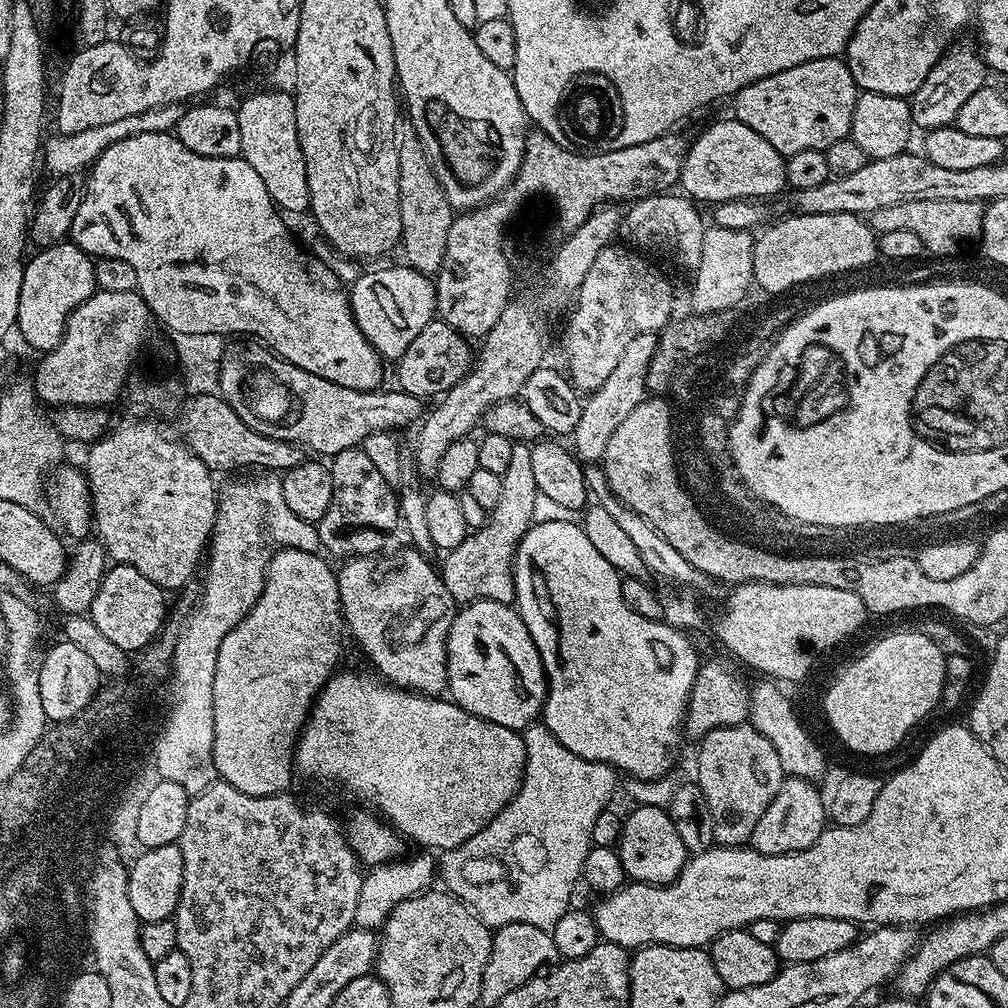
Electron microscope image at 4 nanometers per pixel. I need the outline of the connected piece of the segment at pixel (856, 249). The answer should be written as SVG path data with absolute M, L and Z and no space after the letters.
M854 212L806 214L805 216L788 214L785 220L780 220L777 224L770 224L759 233L761 236L755 237L752 245L752 257L754 258L752 279L768 292L784 292L787 288L794 287L795 284L816 280L819 276L832 276L835 272L852 272L855 268L866 267L872 259L877 259L878 256L877 233L872 231L867 219L861 218Z

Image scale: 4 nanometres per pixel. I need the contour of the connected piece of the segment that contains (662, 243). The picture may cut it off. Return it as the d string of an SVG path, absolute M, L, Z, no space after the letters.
M657 194L635 201L629 207L632 209L623 213L622 236L641 253L657 252L660 256L676 256L678 267L694 270L702 262L702 238L706 220L700 217L700 212L696 209L699 207L687 195L672 195L676 194Z

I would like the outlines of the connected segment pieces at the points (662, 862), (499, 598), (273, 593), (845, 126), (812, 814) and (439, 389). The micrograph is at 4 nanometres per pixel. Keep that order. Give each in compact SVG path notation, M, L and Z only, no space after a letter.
M642 804L632 809L629 816L623 817L624 829L618 845L625 877L637 884L668 884L676 880L688 863L690 853L686 846L682 846L682 838L678 838L674 822L668 817L667 811L658 805Z
M513 443L510 470L506 470L506 474L502 476L502 494L498 498L498 506L491 508L490 515L481 528L469 531L468 537L445 555L448 557L444 560L444 568L442 567L444 585L461 605L471 604L474 600L493 600L503 604L515 601L512 563L516 560L516 547L537 519L536 500L541 499L534 482L531 453L532 449L527 443Z
M281 548L271 553L264 588L244 619L222 638L212 687L214 718L214 766L217 777L247 796L279 796L292 780L294 749L313 704L325 684L332 679L340 660L340 635L346 625L340 610L336 572L323 555L297 548Z
M835 56L807 60L802 66L790 66L790 70L782 70L778 74L770 74L758 82L750 82L741 92L737 92L731 101L735 119L740 120L754 134L762 134L774 150L778 150L786 158L790 154L798 154L798 150L818 150L834 146L842 138L846 138L852 131L854 106L858 89L854 78L850 74L847 63Z
M785 779L778 794L774 794L774 802L766 806L766 814L758 818L758 826L754 826L750 847L758 854L777 856L804 852L810 846L814 846L814 842L818 842L826 827L826 800L823 795L820 797L816 787L815 783L806 780Z
M433 318L424 327L422 334L418 334L418 338L406 346L406 354L400 356L400 369L396 372L400 379L399 391L421 398L436 398L449 392L474 364L474 348L468 344L471 344L469 337L463 332L450 327L443 318Z

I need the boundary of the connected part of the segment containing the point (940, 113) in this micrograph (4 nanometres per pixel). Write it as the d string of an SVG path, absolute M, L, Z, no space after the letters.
M953 43L948 51L932 67L930 74L918 86L918 90L910 97L912 106L912 122L917 129L946 128L955 125L958 110L970 99L974 90L985 87L990 69L984 63L984 57L978 51L977 45Z

